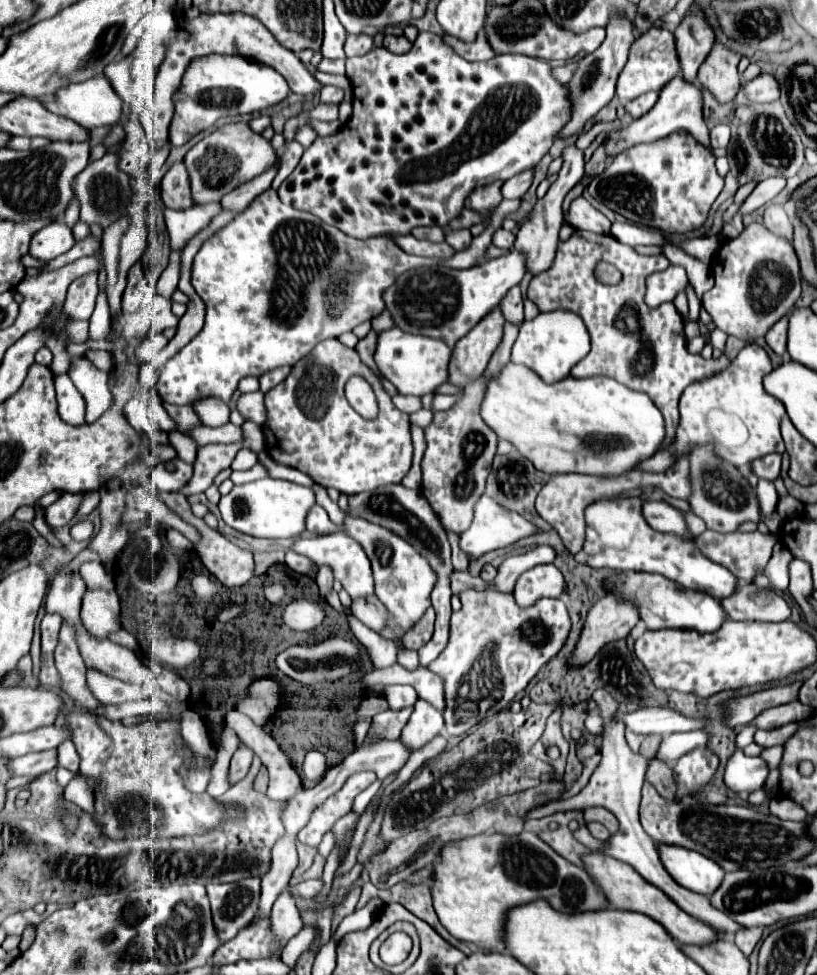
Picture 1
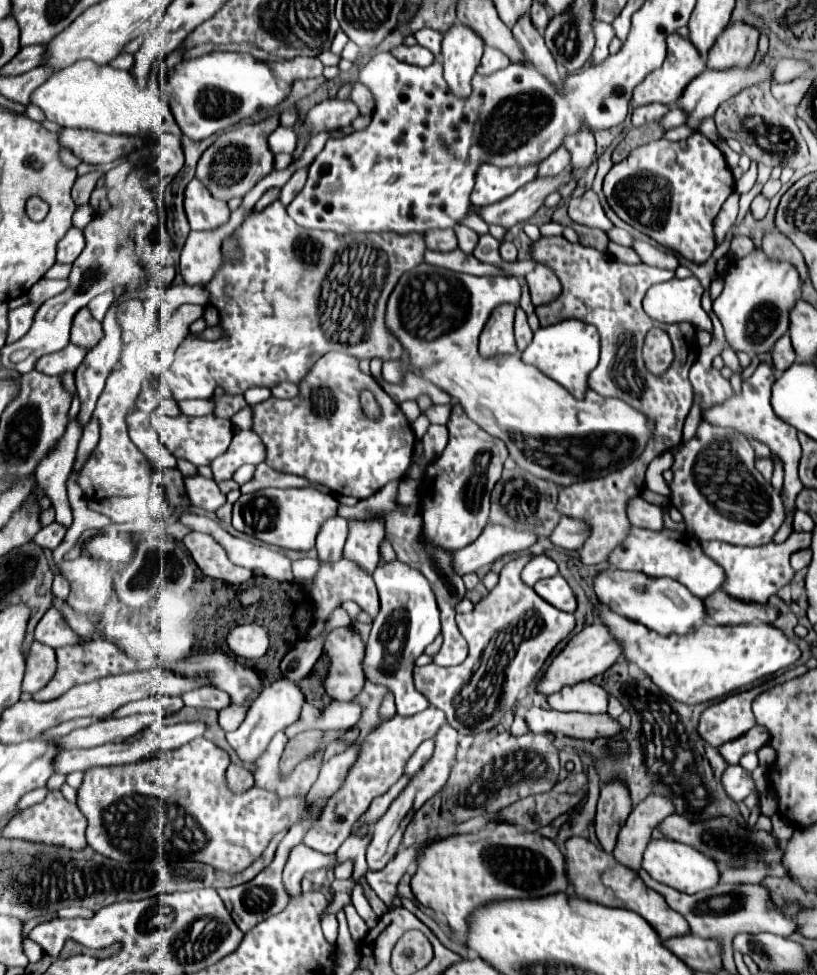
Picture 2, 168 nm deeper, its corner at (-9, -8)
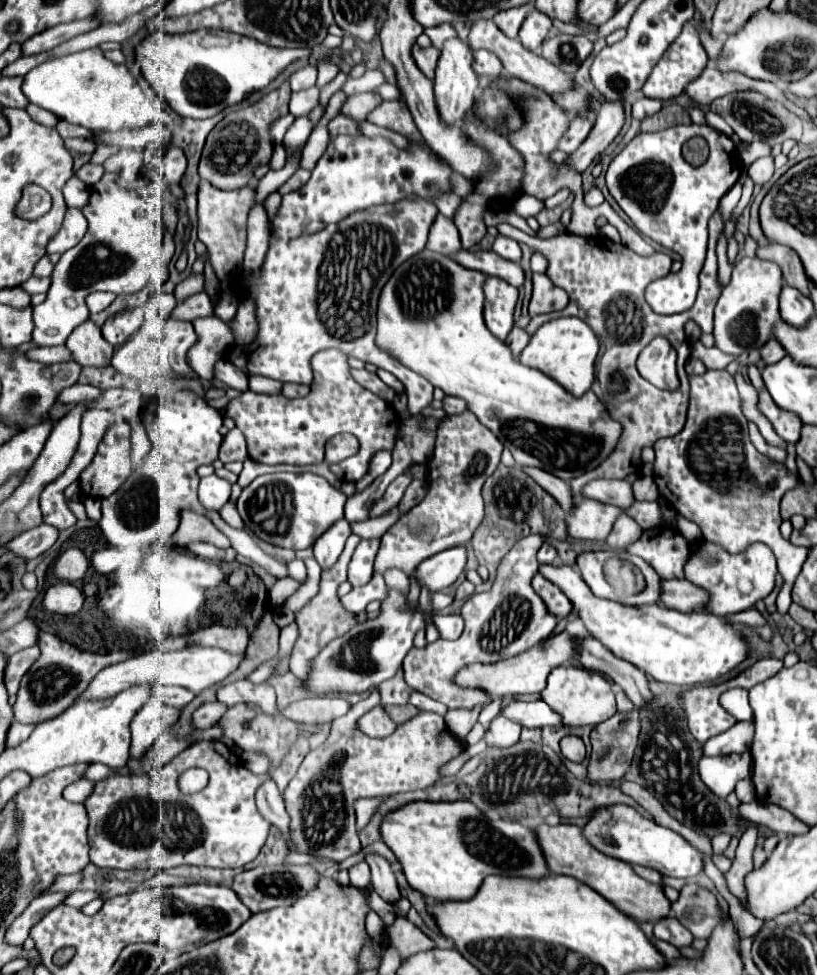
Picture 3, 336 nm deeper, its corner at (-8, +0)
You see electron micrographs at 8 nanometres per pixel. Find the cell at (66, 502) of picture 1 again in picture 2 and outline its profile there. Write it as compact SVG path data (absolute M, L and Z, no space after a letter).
M50 523L50 525L42 527L42 531L32 541L38 543L38 547L42 547L42 549L54 551L62 543L64 535L66 535L66 527L58 525L58 523Z

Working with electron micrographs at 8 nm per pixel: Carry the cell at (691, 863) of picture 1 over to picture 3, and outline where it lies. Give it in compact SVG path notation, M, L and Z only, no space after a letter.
M615 805L609 809L599 809L593 813L591 821L585 825L585 837L589 843L609 857L617 857L629 865L643 865L659 871L667 877L689 879L703 871L703 853L697 851L679 833L657 825L653 819L639 815L633 807Z

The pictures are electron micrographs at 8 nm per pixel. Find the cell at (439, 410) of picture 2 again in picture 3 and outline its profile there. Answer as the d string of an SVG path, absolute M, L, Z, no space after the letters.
M445 397L445 399L443 399L443 411L445 411L447 415L463 413L465 409L467 409L465 401L461 401L461 399L457 399L457 397Z

